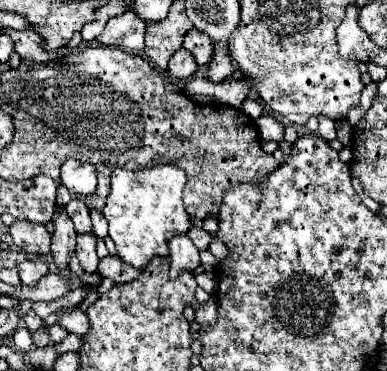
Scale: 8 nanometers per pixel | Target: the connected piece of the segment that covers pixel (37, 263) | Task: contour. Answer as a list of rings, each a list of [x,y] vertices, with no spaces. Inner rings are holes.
[[[24,260],[22,264],[18,264],[18,274],[22,284],[32,286],[48,274],[48,264],[44,260]]]

